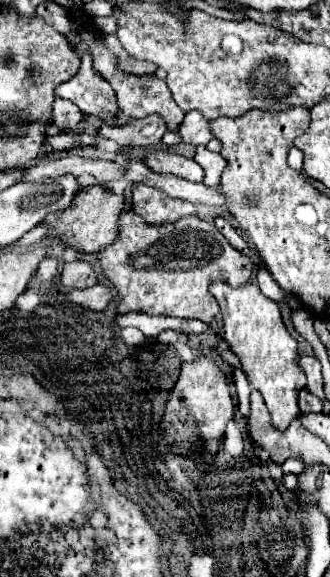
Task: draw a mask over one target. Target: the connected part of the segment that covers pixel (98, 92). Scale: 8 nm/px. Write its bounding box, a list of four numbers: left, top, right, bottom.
[55,53,117,123]

